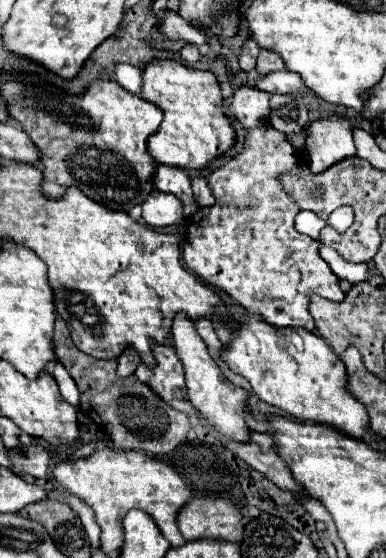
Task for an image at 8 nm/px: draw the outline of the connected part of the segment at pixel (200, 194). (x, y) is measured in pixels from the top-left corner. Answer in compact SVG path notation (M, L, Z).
M193 178L191 180L191 186L193 186L193 194L195 194L195 200L199 202L199 206L213 206L215 204L213 192L207 186L207 180L205 178Z

